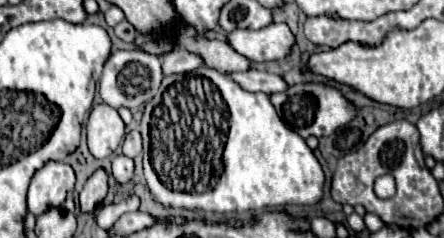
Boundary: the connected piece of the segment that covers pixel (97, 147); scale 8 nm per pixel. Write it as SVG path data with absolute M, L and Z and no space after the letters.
M98 104L92 108L88 118L88 148L96 158L108 158L120 146L124 138L124 122L116 108Z

